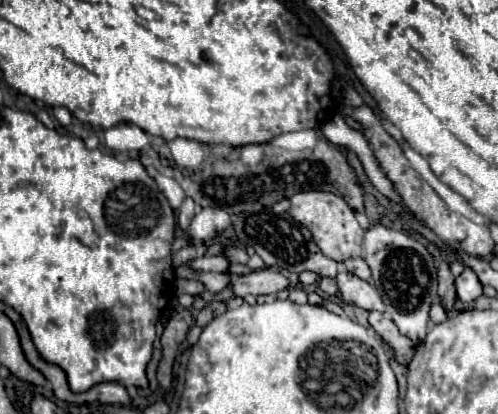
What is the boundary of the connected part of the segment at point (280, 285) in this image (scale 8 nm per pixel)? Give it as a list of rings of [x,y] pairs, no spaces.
[[[264,268],[264,270],[254,270],[246,276],[238,276],[232,288],[236,296],[246,296],[246,294],[260,296],[260,294],[276,294],[288,288],[288,284],[290,280],[284,274],[280,274],[278,270]]]

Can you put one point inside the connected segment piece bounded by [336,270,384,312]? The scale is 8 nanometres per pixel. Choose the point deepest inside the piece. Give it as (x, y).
(354, 291)

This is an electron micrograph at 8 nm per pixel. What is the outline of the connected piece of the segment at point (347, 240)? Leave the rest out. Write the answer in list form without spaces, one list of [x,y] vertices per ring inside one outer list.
[[[306,190],[306,192],[296,192],[288,198],[290,202],[290,216],[304,224],[320,248],[320,252],[332,260],[346,260],[346,258],[360,258],[362,256],[362,238],[364,230],[360,228],[354,210],[344,202],[344,198],[332,194],[332,192],[322,192],[322,190]]]

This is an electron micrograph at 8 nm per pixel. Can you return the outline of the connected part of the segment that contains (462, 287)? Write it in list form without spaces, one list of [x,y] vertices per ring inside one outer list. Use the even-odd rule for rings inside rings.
[[[466,268],[458,278],[456,278],[456,292],[458,292],[458,298],[466,304],[472,304],[480,294],[482,294],[482,284],[478,280],[478,276]]]

